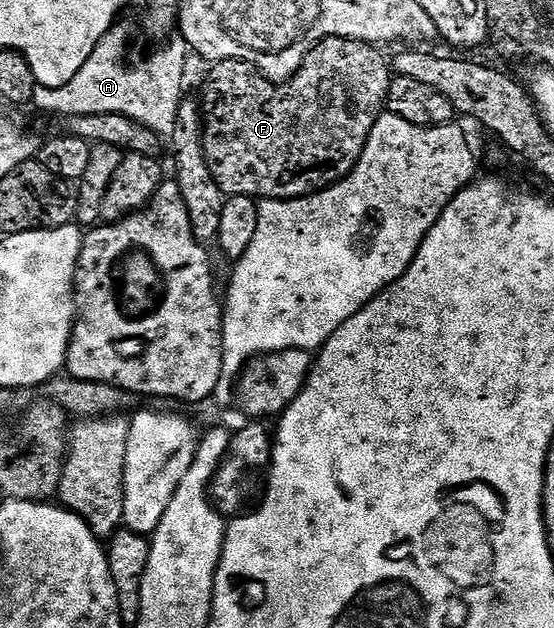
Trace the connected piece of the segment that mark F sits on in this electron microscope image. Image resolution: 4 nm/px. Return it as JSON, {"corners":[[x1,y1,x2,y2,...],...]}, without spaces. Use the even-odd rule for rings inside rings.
{"corners":[[327,37,325,41,320,41,304,57,304,62,300,64,300,69,292,76,290,81,277,83,261,73,255,65,249,61,237,61,235,59,225,59,215,62,208,73,208,82,204,85,204,97,202,96,202,120,204,122,204,150,208,159,208,166,218,183,220,190,225,195,237,193,247,197,257,199,287,199,289,197,308,197,311,193,320,193,328,189,341,177,348,176,358,163,362,151,368,142,370,131,374,123,385,112,388,100,388,88,394,76,390,68,389,58,380,54,381,50,377,46,370,45,366,41,355,41,349,37]]}

